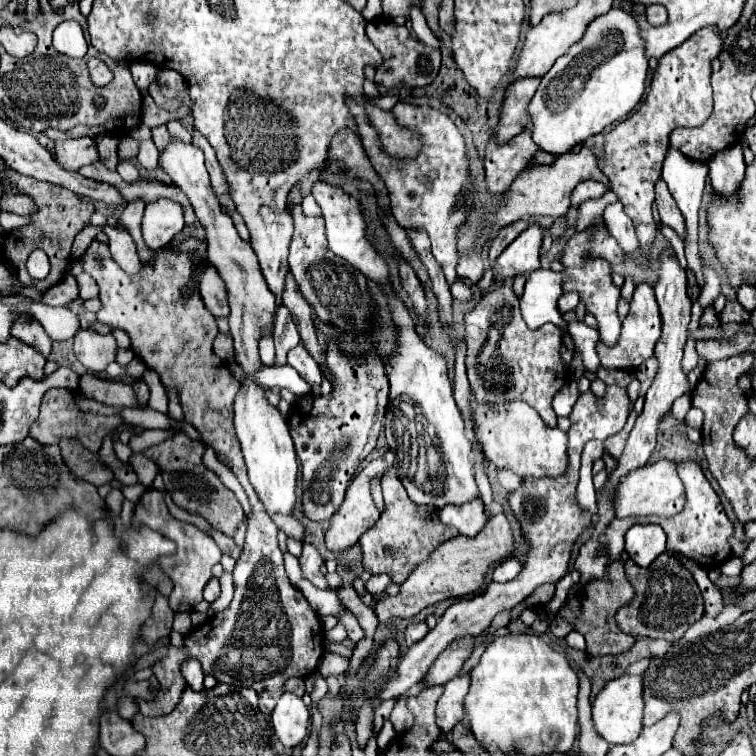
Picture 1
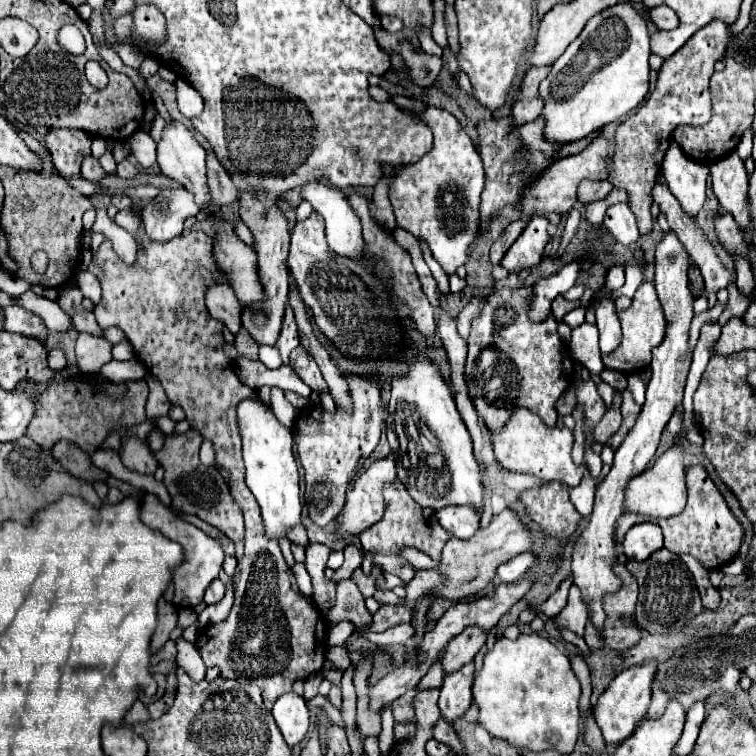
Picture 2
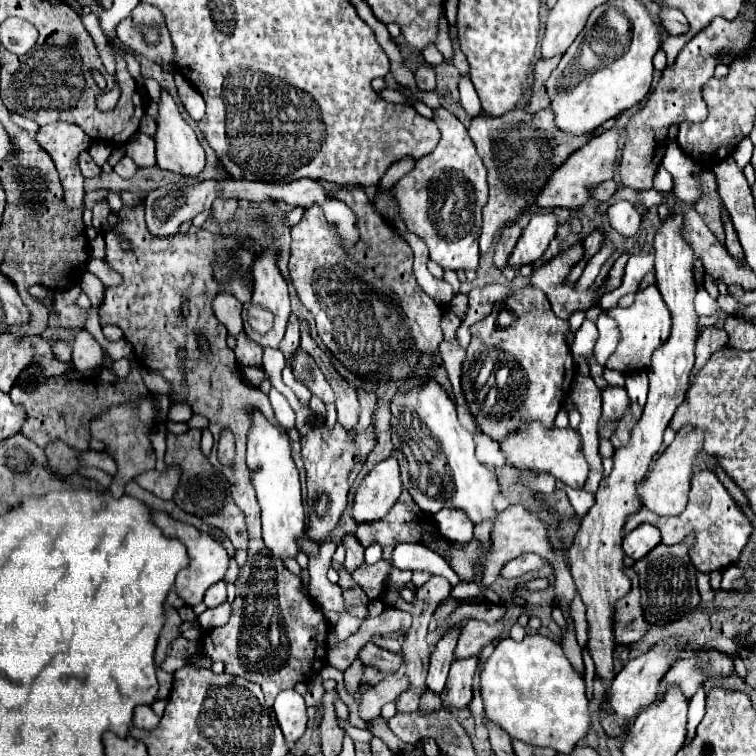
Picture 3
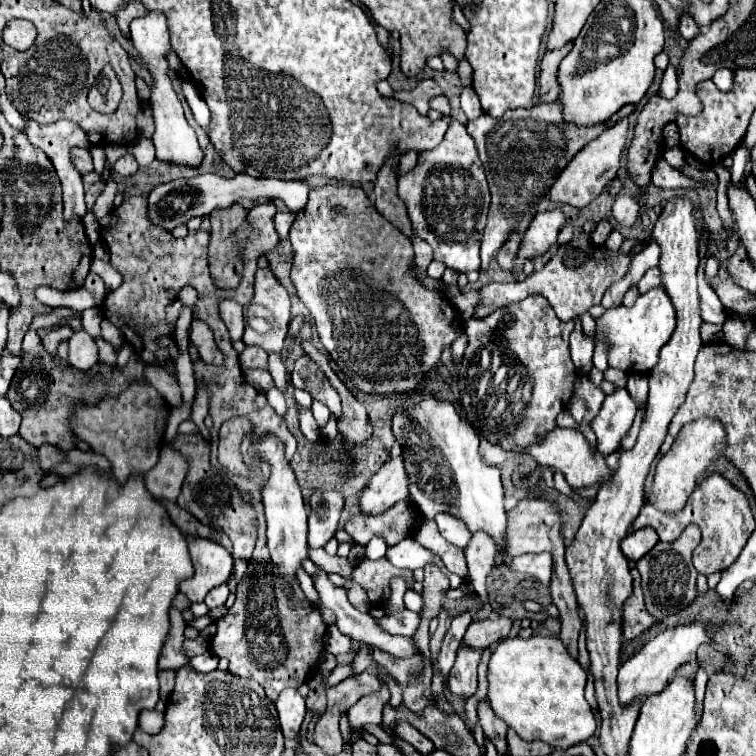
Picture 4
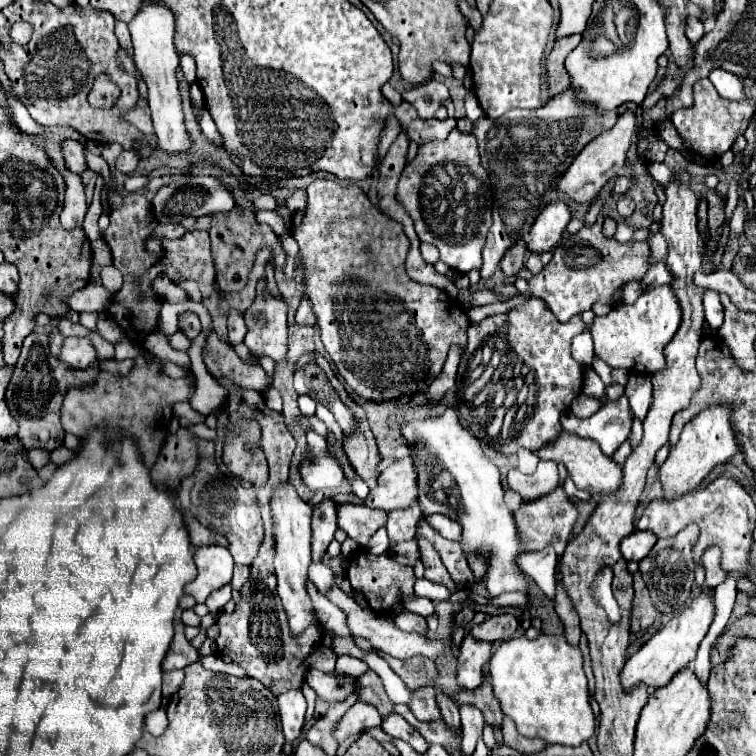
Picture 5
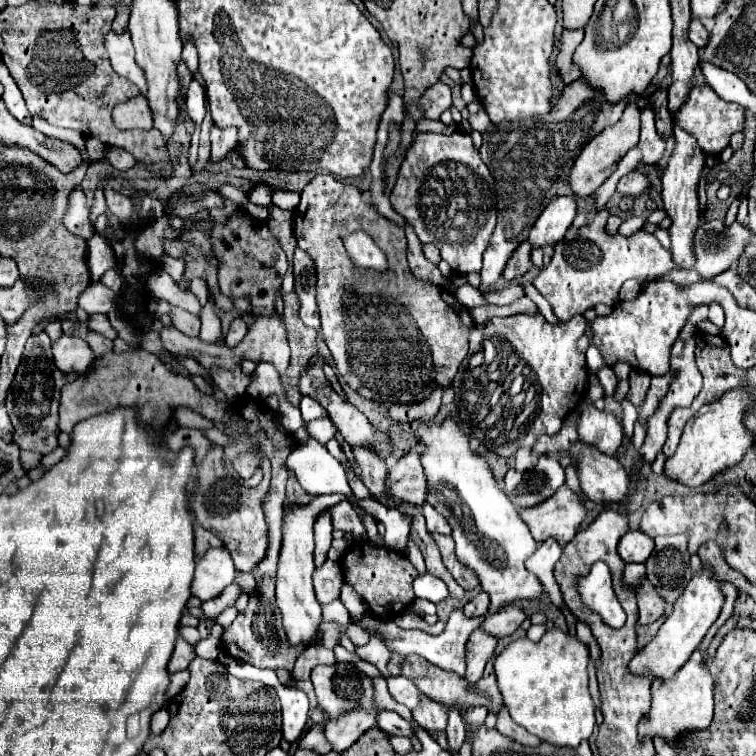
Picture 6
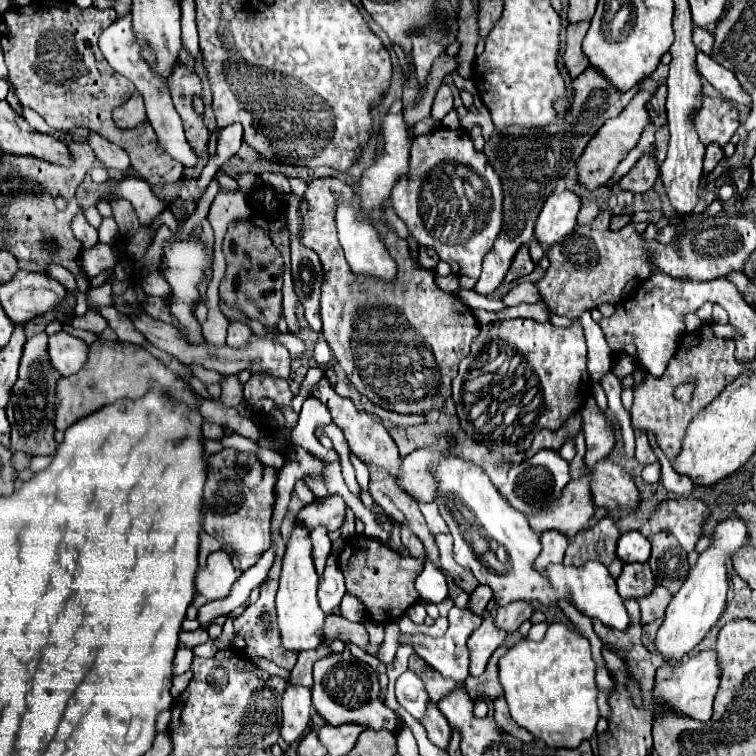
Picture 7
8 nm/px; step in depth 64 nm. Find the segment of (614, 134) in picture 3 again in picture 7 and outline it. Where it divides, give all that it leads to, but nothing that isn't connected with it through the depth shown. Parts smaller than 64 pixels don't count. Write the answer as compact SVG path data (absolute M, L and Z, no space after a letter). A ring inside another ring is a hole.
M640 90L640 92L634 96L634 100L632 100L616 118L606 120L604 126L602 126L602 128L594 134L594 138L588 142L586 150L582 152L582 156L580 156L580 160L578 160L578 178L580 178L580 182L582 182L586 188L594 190L594 188L606 184L606 182L614 176L616 166L618 166L618 164L626 158L626 154L638 144L638 140L640 140L644 128L650 124L650 112L648 112L648 108L646 108L646 104L650 102L650 98L652 98L652 92Z

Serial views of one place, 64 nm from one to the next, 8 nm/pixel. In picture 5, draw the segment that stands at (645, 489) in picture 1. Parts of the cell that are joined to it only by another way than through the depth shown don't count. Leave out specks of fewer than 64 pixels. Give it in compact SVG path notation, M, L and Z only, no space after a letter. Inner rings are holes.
M722 404L722 406L710 406L704 412L700 412L698 416L694 416L682 430L682 436L678 440L678 444L672 448L672 452L668 454L666 462L660 466L660 480L664 486L664 498L676 498L682 496L686 492L692 492L694 488L698 488L702 484L702 480L720 464L728 462L732 456L736 456L740 452L738 446L738 436L732 428L730 416L732 416L734 408L730 404Z

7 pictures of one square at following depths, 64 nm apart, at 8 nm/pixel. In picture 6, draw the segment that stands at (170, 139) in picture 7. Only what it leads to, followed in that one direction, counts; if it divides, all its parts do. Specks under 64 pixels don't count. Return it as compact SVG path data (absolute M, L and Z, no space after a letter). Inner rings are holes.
M124 28L122 32L110 30L104 36L104 48L110 56L110 64L112 64L114 72L118 72L120 76L132 80L140 88L140 94L146 96L148 82L146 82L144 70L140 70L140 66L134 60L134 44L132 44L128 28Z

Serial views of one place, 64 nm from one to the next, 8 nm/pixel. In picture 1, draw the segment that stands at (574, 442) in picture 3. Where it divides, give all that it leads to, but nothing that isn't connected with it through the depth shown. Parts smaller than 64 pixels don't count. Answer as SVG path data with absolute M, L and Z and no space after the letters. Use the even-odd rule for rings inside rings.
M512 402L504 406L488 408L484 404L472 404L474 432L486 458L502 470L510 470L518 476L566 476L568 474L568 434L560 428L548 428L540 416L524 402Z

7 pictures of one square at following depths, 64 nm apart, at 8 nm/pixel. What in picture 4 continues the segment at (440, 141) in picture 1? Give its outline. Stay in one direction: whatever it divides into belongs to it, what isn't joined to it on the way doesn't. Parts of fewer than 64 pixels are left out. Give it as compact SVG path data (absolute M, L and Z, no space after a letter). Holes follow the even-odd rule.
M452 120L444 140L432 148L418 154L418 164L414 170L400 176L398 182L398 196L408 208L408 216L412 220L414 234L426 240L434 248L434 260L444 262L448 268L456 272L470 272L480 270L480 236L484 234L486 220L488 220L488 204L490 204L490 190L486 182L484 168L478 158L476 144L472 136L468 136L466 126Z

